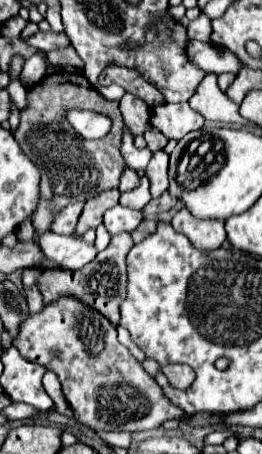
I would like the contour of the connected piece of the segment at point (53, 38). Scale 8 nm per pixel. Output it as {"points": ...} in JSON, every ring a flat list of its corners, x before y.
{"points":[[39,31,31,39,27,39,27,43,41,51,53,51,53,49,63,49,63,47,71,45,71,41,67,39,65,33,53,33,53,31,47,31,47,33]]}

